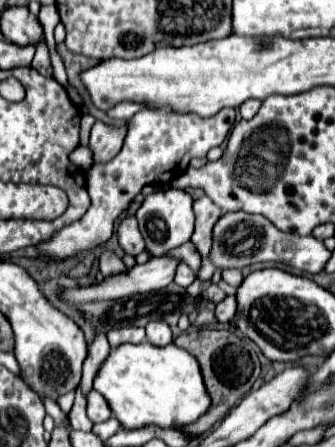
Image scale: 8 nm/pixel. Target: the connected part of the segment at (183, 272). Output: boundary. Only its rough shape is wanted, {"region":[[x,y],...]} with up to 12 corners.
{"region":[[179,264],[175,284],[187,288],[195,280],[187,264]]}

